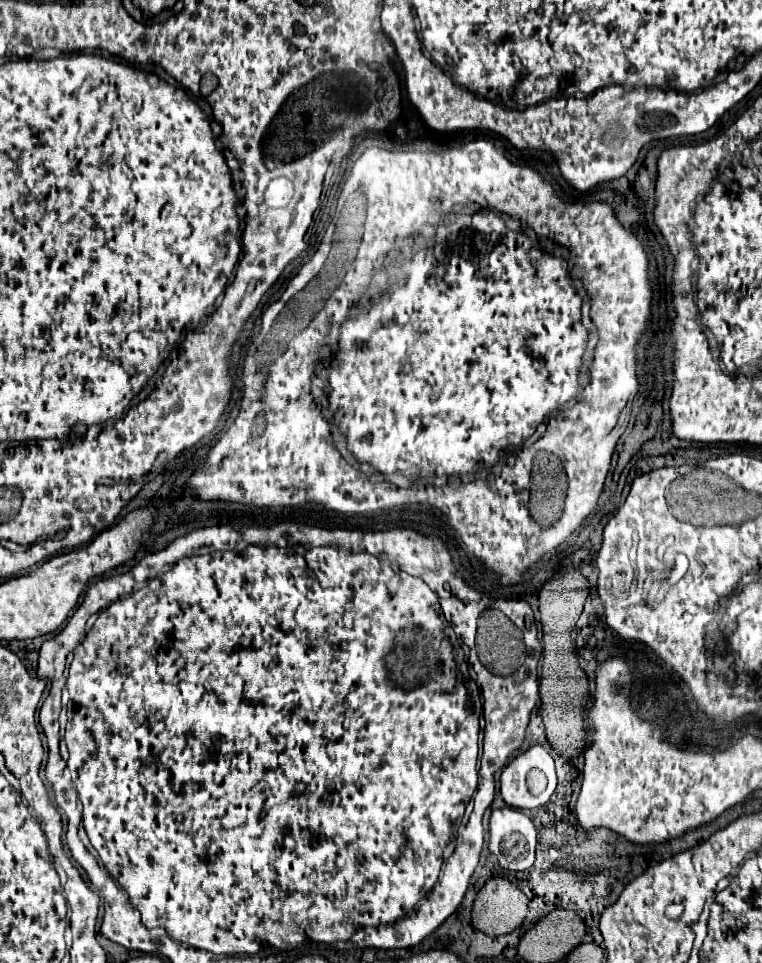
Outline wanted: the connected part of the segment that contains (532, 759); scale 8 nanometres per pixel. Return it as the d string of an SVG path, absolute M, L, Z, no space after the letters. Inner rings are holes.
M532 745L528 751L516 755L504 767L502 777L500 777L500 795L506 801L506 805L516 807L516 809L534 809L548 803L554 789L556 789L554 759L540 745ZM534 767L542 769L544 775L548 777L548 787L540 795L532 795L526 787L526 773Z

